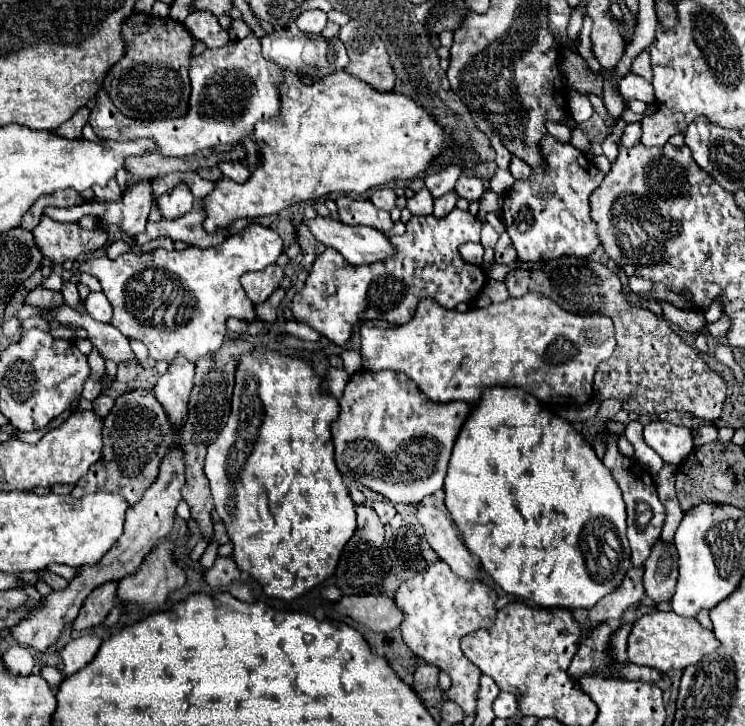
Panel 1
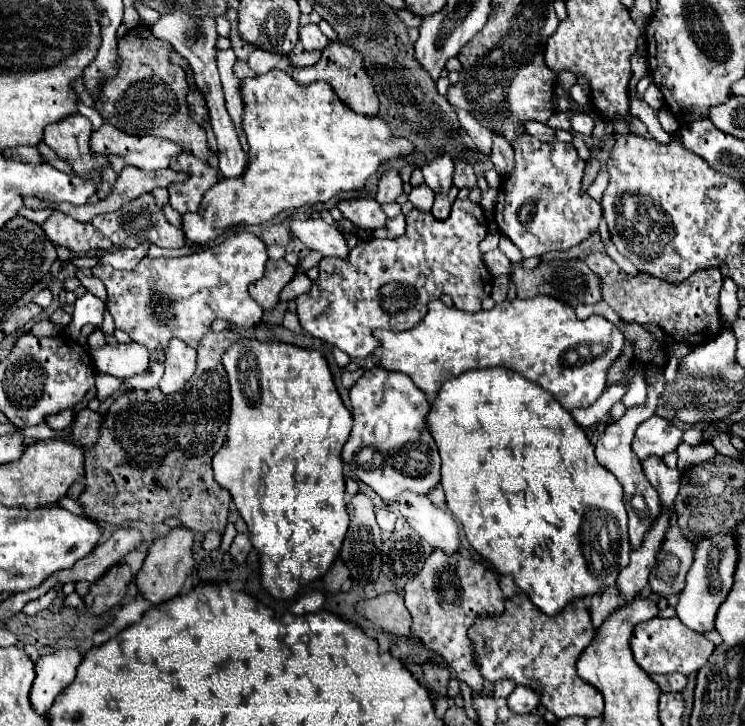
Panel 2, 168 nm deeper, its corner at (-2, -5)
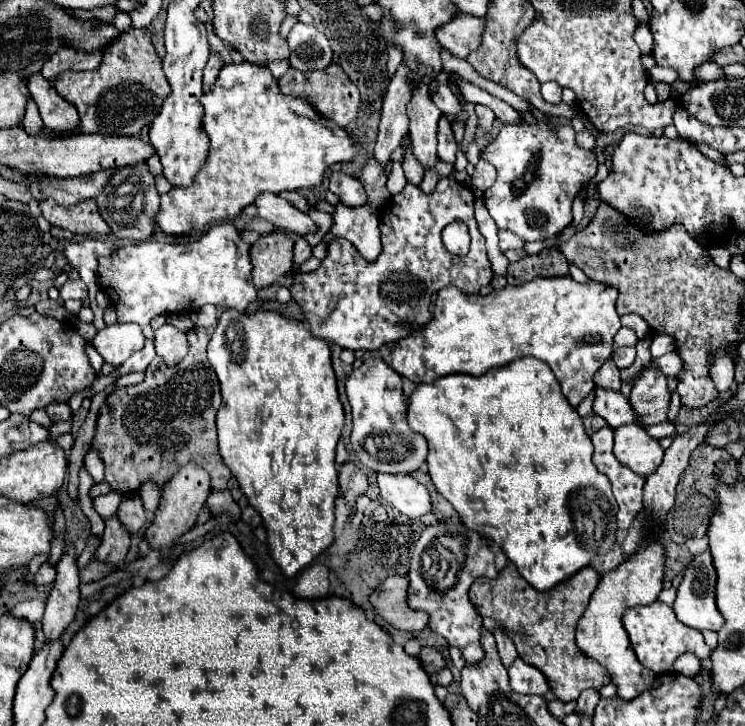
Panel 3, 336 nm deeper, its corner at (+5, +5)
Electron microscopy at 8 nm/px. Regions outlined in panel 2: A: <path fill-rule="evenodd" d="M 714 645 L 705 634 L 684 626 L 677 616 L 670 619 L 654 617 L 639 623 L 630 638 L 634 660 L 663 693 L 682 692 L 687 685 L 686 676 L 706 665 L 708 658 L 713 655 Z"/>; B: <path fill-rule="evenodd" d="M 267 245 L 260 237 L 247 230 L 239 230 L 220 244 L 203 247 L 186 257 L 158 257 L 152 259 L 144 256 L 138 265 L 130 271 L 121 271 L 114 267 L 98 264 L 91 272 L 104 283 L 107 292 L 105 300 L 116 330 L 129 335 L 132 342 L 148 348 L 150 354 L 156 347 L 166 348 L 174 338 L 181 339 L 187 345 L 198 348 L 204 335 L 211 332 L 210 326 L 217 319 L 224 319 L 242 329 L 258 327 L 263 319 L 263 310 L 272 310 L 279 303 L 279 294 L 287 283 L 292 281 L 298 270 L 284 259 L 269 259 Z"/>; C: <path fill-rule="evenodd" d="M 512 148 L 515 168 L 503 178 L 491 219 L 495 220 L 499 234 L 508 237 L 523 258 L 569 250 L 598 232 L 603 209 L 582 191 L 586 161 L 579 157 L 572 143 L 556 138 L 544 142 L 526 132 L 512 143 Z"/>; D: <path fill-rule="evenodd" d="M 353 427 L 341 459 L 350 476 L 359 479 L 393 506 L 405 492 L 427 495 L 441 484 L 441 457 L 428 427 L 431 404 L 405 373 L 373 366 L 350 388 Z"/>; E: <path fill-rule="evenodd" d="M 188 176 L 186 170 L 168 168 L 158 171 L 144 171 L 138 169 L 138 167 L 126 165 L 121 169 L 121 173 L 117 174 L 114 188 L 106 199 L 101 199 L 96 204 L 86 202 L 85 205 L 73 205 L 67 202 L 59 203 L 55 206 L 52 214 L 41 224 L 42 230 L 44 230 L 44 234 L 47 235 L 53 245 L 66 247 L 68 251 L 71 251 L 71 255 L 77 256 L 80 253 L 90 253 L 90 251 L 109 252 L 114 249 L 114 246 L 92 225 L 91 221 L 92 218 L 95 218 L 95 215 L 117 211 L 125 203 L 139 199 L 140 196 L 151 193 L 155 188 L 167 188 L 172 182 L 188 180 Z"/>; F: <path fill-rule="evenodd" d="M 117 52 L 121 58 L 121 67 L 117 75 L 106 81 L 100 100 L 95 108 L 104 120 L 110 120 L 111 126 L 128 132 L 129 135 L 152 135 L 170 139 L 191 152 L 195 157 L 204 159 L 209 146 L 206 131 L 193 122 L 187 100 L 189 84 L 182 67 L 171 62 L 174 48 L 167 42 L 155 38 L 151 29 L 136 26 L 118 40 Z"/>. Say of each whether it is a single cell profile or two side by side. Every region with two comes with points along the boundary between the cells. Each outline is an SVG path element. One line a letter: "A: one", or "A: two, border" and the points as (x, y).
A: two, border (649, 676), (652, 673), (670, 673), (675, 671), (685, 676)
B: two, border (269, 259), (265, 263), (262, 276), (256, 279), (246, 290), (263, 309)
C: one
D: one
E: two, border (54, 208), (83, 222), (90, 222)
F: one

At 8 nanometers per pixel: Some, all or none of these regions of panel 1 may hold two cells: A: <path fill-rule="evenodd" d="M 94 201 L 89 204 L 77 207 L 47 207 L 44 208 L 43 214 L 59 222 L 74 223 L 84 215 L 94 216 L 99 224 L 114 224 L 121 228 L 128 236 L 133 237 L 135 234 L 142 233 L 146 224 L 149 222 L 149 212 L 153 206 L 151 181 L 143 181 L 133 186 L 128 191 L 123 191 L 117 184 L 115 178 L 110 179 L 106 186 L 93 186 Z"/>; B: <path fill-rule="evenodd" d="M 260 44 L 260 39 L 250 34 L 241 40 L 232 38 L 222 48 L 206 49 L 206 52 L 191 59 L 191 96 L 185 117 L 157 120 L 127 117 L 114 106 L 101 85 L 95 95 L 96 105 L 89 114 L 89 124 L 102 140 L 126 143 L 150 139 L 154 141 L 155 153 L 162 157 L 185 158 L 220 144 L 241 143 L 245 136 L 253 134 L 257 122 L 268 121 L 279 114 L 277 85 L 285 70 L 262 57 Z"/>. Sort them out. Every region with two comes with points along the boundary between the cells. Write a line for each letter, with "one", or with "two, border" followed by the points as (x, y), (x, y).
A: two, border (124, 192), (116, 200), (94, 200)
B: one

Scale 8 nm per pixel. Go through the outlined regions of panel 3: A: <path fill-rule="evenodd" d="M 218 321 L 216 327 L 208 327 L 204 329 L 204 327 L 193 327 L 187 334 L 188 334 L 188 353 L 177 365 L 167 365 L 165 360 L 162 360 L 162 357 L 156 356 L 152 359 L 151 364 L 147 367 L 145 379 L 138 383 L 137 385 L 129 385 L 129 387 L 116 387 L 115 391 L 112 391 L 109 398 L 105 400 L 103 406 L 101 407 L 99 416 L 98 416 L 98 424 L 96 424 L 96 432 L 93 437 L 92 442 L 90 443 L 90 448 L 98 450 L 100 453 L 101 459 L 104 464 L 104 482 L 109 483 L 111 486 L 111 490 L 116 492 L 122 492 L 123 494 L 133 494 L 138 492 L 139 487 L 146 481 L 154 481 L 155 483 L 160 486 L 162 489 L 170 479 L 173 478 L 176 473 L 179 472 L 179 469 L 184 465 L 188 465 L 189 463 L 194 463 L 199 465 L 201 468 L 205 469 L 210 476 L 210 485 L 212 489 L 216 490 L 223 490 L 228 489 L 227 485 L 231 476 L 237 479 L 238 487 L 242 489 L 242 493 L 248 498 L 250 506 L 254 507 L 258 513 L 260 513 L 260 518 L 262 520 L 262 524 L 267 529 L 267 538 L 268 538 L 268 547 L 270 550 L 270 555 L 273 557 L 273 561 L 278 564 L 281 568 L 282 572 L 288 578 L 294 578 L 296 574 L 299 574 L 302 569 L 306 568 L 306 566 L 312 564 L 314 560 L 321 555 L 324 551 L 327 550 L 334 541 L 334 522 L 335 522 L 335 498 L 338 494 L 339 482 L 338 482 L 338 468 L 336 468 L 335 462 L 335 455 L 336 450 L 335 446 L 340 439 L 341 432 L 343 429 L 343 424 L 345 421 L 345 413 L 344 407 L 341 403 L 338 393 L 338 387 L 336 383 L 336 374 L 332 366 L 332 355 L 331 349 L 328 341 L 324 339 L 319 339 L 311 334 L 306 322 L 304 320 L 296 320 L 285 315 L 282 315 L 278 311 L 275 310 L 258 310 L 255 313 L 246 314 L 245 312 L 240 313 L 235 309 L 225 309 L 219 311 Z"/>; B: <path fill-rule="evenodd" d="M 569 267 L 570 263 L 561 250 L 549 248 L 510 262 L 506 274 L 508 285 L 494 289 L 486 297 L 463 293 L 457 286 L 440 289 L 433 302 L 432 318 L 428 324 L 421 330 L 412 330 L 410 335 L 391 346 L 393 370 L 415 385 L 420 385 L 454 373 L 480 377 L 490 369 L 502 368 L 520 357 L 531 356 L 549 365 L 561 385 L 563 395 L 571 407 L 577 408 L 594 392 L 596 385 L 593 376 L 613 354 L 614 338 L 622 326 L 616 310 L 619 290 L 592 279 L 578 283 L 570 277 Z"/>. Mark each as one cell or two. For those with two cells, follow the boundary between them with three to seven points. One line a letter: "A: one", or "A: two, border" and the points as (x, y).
A: two, border (214, 327), (206, 355), (221, 393), (221, 403), (215, 416), (217, 447), (232, 475)
B: two, border (568, 275), (540, 276), (532, 278), (523, 284), (508, 285)

